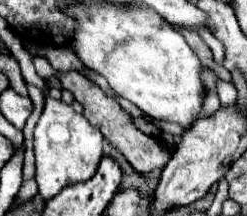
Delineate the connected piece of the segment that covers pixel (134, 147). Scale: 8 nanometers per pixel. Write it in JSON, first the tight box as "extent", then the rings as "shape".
{"extent":[57,71,171,175],"shape":[[[59,71],[57,79],[61,81],[63,89],[69,89],[69,91],[75,95],[75,99],[83,105],[83,115],[87,117],[87,121],[89,121],[91,125],[99,127],[99,131],[113,141],[113,145],[127,157],[127,161],[135,167],[135,171],[147,175],[149,171],[161,169],[161,167],[167,165],[171,153],[163,149],[163,145],[159,143],[159,139],[141,133],[141,131],[133,125],[129,113],[125,113],[113,99],[109,99],[93,81],[89,81],[89,79],[83,77],[81,73],[71,73],[71,71],[67,71],[67,73]]]}

